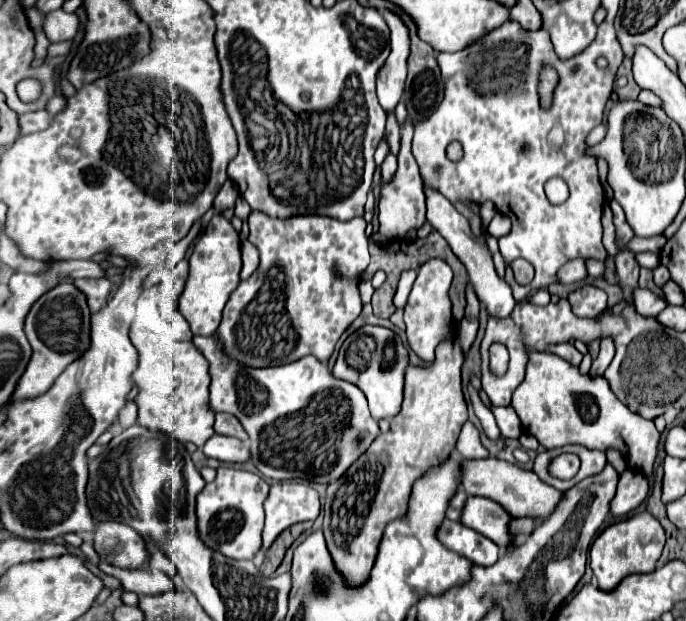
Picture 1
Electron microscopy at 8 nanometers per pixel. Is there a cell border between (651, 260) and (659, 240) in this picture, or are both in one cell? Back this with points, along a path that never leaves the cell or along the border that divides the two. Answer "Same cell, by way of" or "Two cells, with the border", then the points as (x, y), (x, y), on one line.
Two cells, with the border (636, 254), (645, 252), (654, 252), (660, 254)

